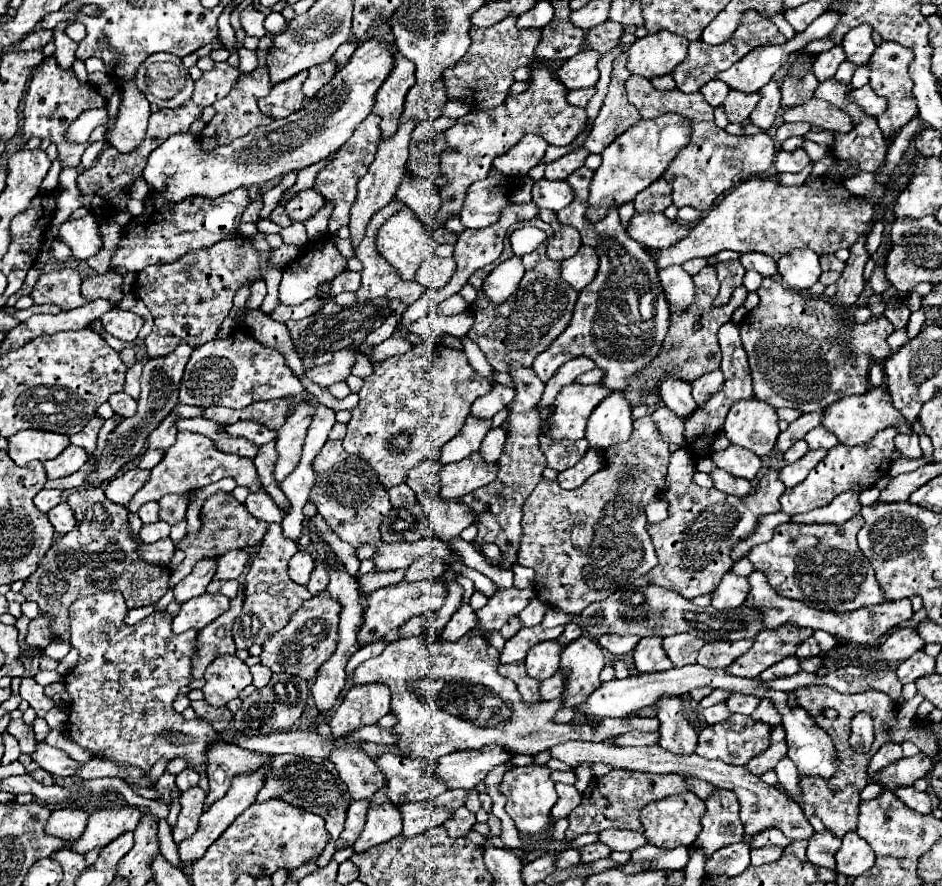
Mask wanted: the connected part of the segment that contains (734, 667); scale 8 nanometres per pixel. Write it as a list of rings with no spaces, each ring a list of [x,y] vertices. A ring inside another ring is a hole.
[[[779,626],[779,630],[763,630],[757,634],[751,650],[743,658],[727,666],[727,674],[741,678],[757,678],[771,664],[793,656],[797,646],[809,638],[813,630],[799,630],[797,626]]]

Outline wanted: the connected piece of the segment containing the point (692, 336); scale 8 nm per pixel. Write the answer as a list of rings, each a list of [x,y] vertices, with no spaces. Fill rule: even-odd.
[[[705,266],[699,274],[693,276],[693,282],[697,286],[697,298],[695,298],[695,304],[689,306],[683,314],[679,316],[671,316],[671,324],[669,324],[669,332],[663,340],[663,346],[661,346],[661,352],[657,356],[657,360],[653,362],[651,368],[643,370],[643,374],[637,374],[635,378],[631,378],[631,386],[629,390],[625,390],[625,398],[631,402],[631,406],[635,404],[655,404],[659,402],[659,394],[643,394],[643,390],[647,386],[655,386],[659,388],[661,380],[663,380],[663,374],[665,370],[673,372],[677,378],[681,380],[687,380],[687,382],[693,382],[695,378],[703,376],[705,372],[711,372],[715,368],[719,368],[721,364],[721,350],[719,350],[719,344],[717,344],[717,330],[729,322],[731,314],[735,308],[739,308],[747,296],[747,288],[745,286],[739,286],[731,300],[723,306],[713,306],[717,294],[719,294],[719,280],[717,280],[717,272],[713,266]]]

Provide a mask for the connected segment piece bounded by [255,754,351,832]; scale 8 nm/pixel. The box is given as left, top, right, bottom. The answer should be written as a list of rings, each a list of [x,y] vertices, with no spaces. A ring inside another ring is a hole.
[[[295,754],[273,756],[267,778],[263,780],[263,788],[259,790],[255,802],[265,802],[271,798],[279,798],[301,810],[323,816],[331,832],[343,830],[345,812],[351,804],[351,794],[347,792],[347,786],[343,786],[339,772],[335,772],[335,766],[327,758],[299,758]]]

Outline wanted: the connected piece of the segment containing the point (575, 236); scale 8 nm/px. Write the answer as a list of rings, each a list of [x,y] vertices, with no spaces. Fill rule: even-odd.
[[[543,210],[539,214],[545,222],[551,224],[551,228],[555,230],[555,238],[549,242],[547,246],[547,256],[551,260],[565,260],[565,258],[571,258],[579,246],[581,246],[581,236],[575,228],[571,226],[565,226],[557,220],[557,214],[555,212],[549,212],[549,210]]]

